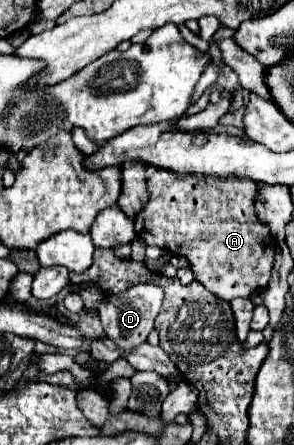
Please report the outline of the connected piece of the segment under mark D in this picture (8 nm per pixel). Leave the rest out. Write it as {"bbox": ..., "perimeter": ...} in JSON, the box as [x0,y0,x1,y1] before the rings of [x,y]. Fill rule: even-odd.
{"bbox":[98,284,164,350],"perimeter":[[[136,284],[134,288],[126,290],[122,296],[104,298],[98,308],[98,316],[102,320],[106,336],[110,340],[114,340],[120,348],[126,348],[126,350],[136,348],[138,344],[146,342],[148,334],[154,328],[154,318],[160,312],[162,298],[164,298],[164,292],[156,284]]]}

